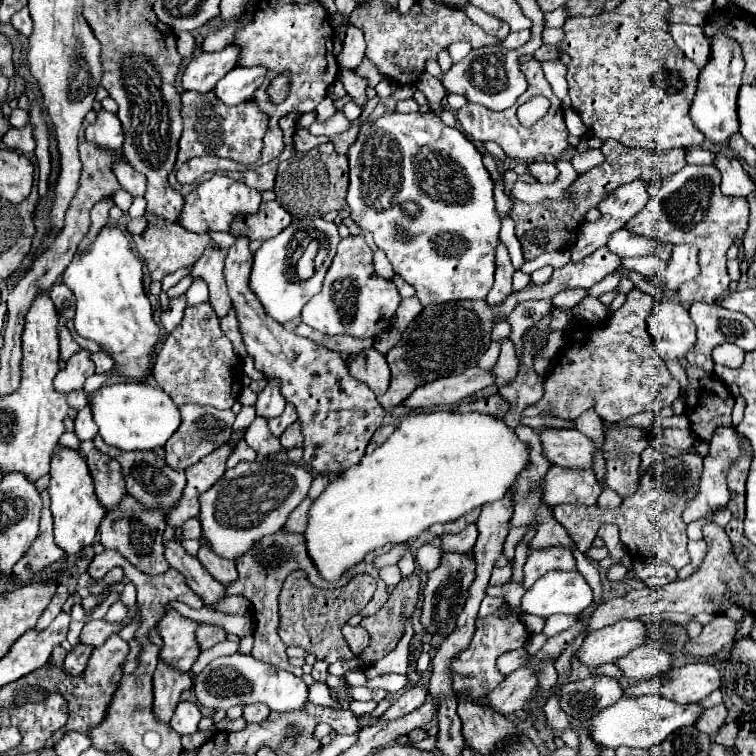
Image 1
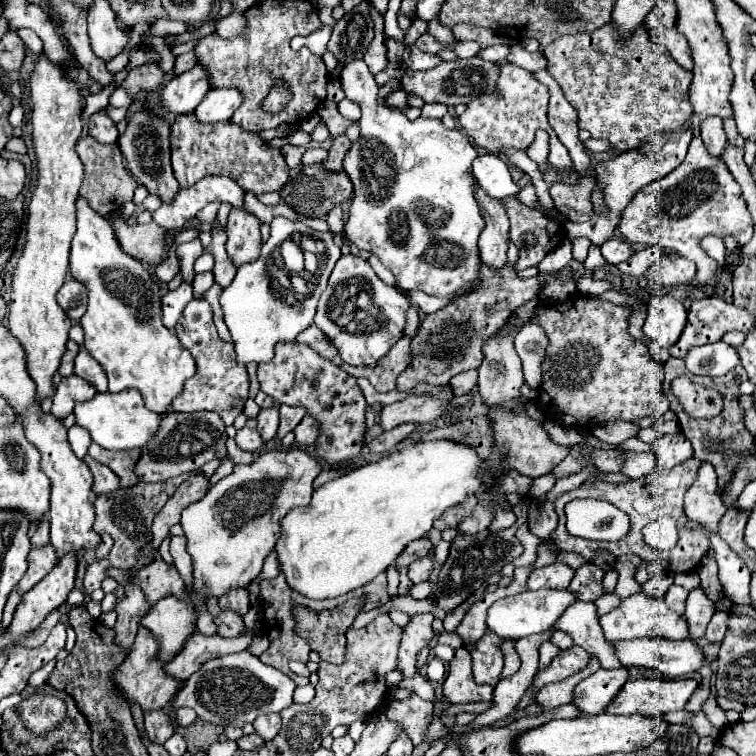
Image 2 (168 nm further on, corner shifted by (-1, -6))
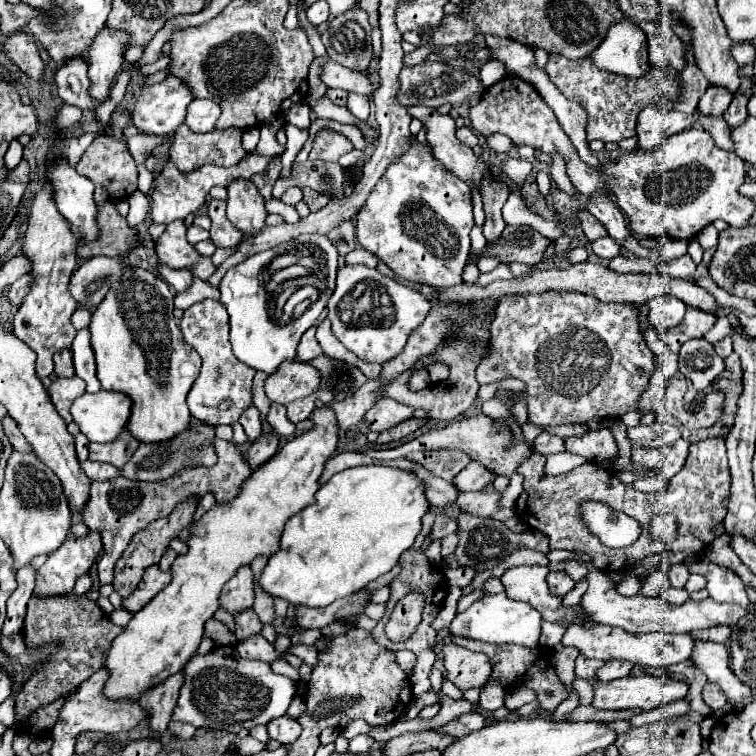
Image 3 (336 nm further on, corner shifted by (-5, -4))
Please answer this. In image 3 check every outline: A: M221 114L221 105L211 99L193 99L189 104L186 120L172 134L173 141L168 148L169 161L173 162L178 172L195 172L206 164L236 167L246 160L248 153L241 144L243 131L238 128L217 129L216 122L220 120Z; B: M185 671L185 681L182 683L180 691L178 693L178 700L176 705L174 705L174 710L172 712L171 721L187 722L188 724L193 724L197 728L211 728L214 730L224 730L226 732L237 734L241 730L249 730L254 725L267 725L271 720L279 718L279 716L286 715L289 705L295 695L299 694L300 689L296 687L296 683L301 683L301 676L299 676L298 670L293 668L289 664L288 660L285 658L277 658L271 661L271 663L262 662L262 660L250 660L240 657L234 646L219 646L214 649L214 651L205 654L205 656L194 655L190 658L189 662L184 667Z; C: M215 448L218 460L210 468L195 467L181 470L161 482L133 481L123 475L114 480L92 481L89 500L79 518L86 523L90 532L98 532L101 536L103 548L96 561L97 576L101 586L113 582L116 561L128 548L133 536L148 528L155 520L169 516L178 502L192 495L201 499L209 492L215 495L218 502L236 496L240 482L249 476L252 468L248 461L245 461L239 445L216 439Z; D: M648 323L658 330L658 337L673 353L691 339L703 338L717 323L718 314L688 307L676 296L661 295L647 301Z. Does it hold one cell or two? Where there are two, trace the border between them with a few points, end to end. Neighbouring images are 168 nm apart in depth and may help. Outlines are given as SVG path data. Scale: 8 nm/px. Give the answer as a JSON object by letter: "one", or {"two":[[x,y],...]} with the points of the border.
{"A":{"two":[[184,124],[193,131],[198,132],[210,131],[215,127]]},"B":{"two":[[270,663],[270,668],[273,671],[285,675],[295,683]]},"C":"one","D":{"two":[[688,307],[685,310],[684,318],[678,326],[669,330],[658,330]]}}

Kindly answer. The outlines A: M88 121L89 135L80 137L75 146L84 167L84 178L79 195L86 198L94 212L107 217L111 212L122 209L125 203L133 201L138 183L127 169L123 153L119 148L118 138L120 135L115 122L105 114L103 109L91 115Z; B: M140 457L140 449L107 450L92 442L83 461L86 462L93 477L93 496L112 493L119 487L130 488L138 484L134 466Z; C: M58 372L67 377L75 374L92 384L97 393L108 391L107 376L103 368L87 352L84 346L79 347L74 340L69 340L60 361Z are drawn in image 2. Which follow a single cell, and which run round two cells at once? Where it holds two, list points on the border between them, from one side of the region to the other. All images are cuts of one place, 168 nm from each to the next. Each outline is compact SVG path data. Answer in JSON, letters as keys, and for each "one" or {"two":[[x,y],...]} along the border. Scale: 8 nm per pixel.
{"A":{"two":[[89,135],[103,143],[117,143]]},"B":{"two":[[88,455],[106,465],[117,476],[120,486]]},"C":{"two":[[80,347],[73,361],[74,373]]}}

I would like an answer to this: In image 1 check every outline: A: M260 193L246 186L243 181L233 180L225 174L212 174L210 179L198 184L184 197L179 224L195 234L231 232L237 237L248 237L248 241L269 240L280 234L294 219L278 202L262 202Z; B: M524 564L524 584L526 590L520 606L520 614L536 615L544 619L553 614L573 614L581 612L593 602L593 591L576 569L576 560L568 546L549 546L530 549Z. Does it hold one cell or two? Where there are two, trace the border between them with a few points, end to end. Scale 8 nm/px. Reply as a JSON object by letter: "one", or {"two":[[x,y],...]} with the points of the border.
{"A":{"two":[[262,202],[255,213],[237,216],[229,225],[229,231]]},"B":{"two":[[576,571],[552,569],[544,573],[527,589]]}}

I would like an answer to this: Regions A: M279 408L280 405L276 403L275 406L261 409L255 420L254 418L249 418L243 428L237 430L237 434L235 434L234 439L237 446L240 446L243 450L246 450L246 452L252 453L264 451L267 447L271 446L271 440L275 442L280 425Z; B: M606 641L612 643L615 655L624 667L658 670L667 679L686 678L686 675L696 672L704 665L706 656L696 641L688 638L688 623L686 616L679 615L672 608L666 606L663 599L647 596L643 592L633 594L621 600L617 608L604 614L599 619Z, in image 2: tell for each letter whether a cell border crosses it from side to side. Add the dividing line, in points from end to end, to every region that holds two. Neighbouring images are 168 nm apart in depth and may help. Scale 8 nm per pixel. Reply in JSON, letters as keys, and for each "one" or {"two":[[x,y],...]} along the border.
{"A":{"two":[[256,419],[256,429],[267,446]]},"B":{"two":[[687,638],[676,640],[659,636],[637,636],[612,643]]}}

